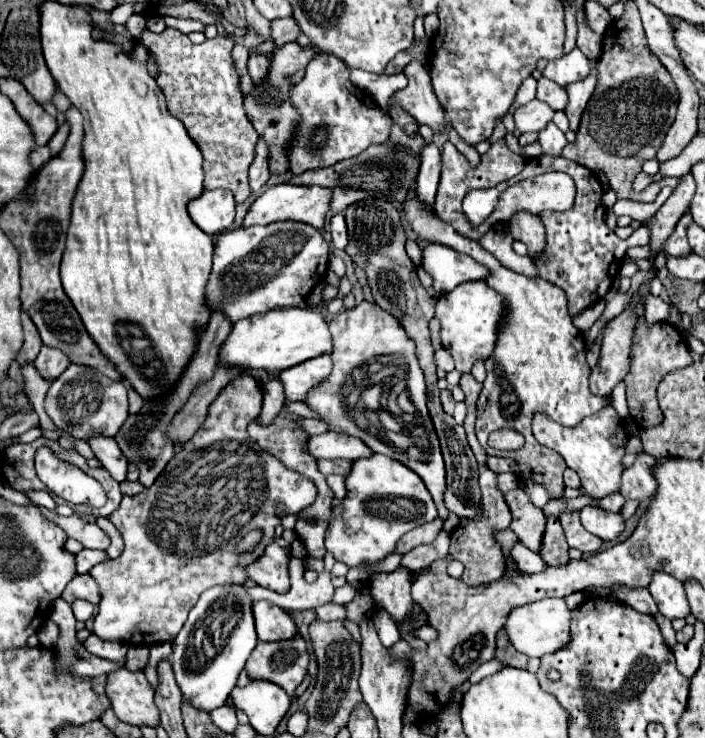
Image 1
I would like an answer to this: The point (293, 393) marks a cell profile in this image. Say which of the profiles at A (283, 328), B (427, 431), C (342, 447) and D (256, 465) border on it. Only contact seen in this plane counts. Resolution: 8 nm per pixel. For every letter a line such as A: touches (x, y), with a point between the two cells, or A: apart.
A: touches (303, 361)
B: touches (323, 379)
C: apart
D: apart

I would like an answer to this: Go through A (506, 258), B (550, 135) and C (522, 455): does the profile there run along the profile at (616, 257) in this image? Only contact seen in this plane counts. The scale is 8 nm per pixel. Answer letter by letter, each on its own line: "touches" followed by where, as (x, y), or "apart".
A: touches (535, 266)
B: touches (551, 155)
C: touches (559, 288)

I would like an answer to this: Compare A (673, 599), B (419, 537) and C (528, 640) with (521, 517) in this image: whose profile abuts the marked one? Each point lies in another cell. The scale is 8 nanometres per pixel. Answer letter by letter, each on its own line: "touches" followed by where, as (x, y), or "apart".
A: apart
B: apart
C: apart

